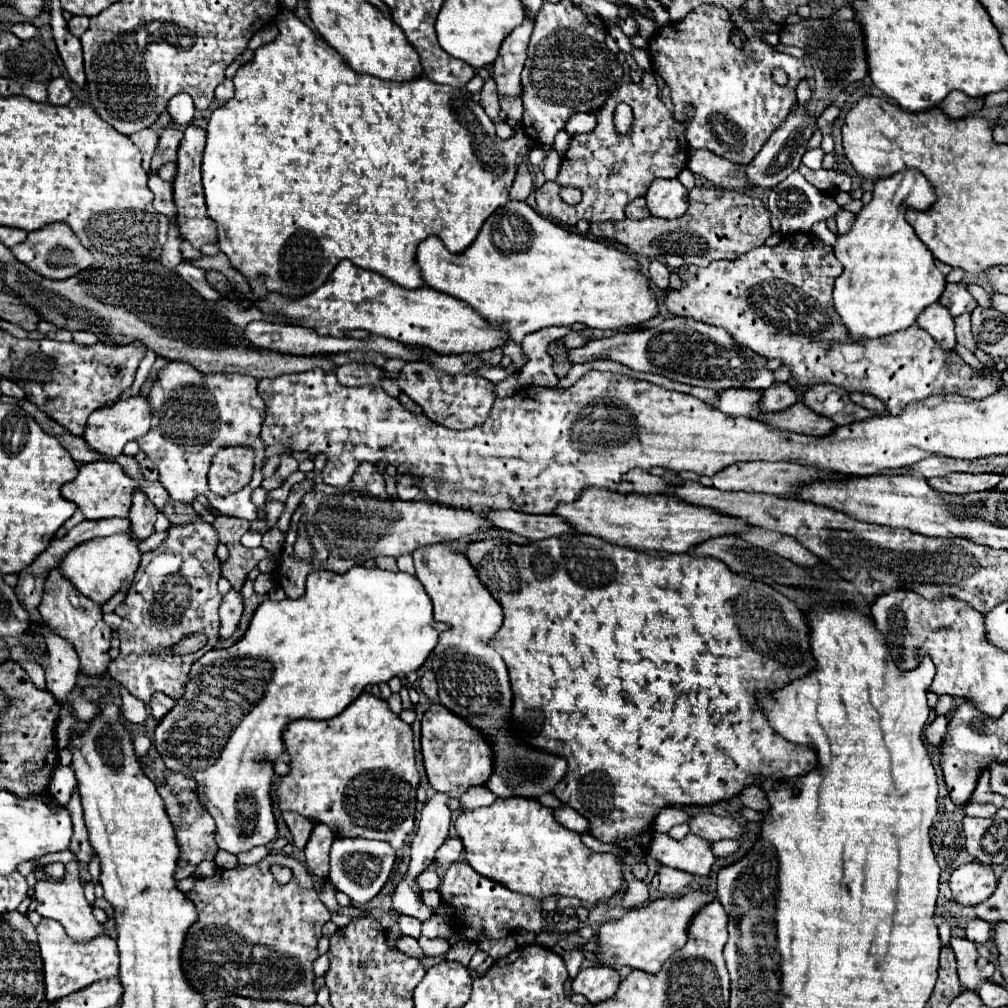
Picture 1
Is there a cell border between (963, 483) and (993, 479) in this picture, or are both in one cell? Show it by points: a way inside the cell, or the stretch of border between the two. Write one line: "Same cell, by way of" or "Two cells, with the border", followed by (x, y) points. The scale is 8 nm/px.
Same cell, by way of (978, 483)

